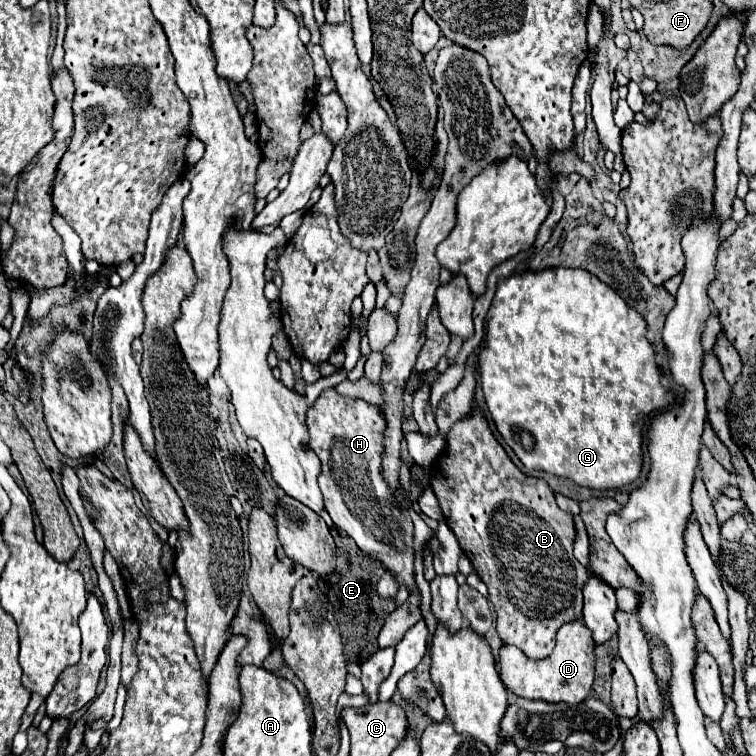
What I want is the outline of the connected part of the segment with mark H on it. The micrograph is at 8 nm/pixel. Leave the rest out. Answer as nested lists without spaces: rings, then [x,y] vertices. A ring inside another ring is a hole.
[[[325,389],[319,399],[307,411],[309,445],[321,459],[319,487],[325,497],[325,509],[333,523],[343,529],[357,547],[371,555],[393,575],[397,587],[407,587],[409,595],[417,591],[415,583],[415,547],[413,547],[413,521],[409,515],[409,503],[415,503],[423,489],[429,485],[429,469],[423,469],[423,479],[409,479],[409,489],[399,487],[399,509],[391,503],[391,491],[387,491],[383,477],[379,475],[379,463],[383,459],[383,417],[375,405],[363,399],[341,397],[335,389]]]

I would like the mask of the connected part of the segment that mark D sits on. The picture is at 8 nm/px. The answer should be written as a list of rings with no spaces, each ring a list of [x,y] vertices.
[[[581,621],[565,623],[557,631],[557,645],[553,653],[545,659],[527,659],[527,655],[519,653],[517,647],[503,645],[501,647],[501,663],[499,673],[507,691],[523,699],[547,701],[547,703],[581,703],[593,689],[595,677],[595,643],[591,643],[591,631],[583,627]]]

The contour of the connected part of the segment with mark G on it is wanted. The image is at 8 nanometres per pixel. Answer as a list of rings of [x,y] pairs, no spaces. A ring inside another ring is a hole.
[[[547,269],[547,271],[523,271],[513,273],[507,279],[497,283],[497,293],[493,297],[487,321],[487,347],[479,355],[479,373],[481,373],[481,389],[485,393],[487,407],[497,425],[497,431],[505,439],[505,443],[515,451],[525,469],[541,469],[553,473],[557,477],[567,477],[581,487],[589,489],[621,489],[633,483],[641,475],[643,465],[643,427],[647,417],[655,411],[673,403],[673,393],[661,385],[661,371],[655,363],[655,349],[651,341],[645,337],[647,321],[631,309],[611,287],[603,281],[595,279],[595,275],[583,269]]]

